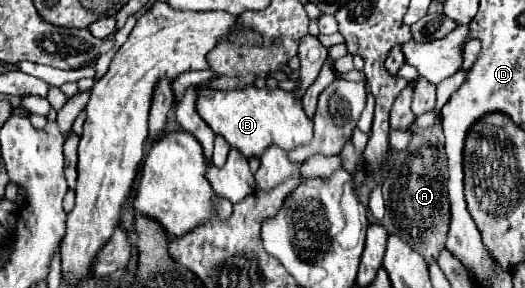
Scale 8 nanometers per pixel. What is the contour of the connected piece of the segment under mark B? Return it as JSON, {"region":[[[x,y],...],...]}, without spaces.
{"region":[[[246,87],[240,91],[200,89],[196,107],[214,133],[220,133],[228,145],[238,147],[244,157],[260,157],[270,145],[292,151],[298,145],[310,143],[314,137],[314,121],[304,113],[302,97],[294,91],[258,87]]]}

